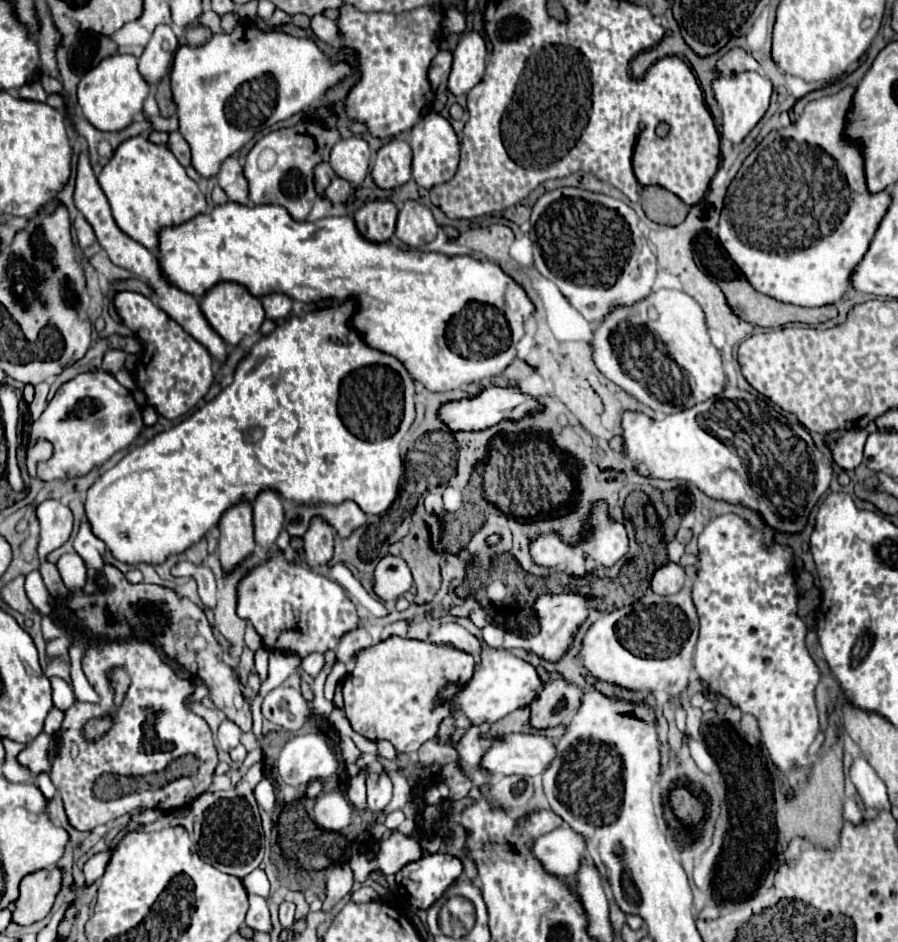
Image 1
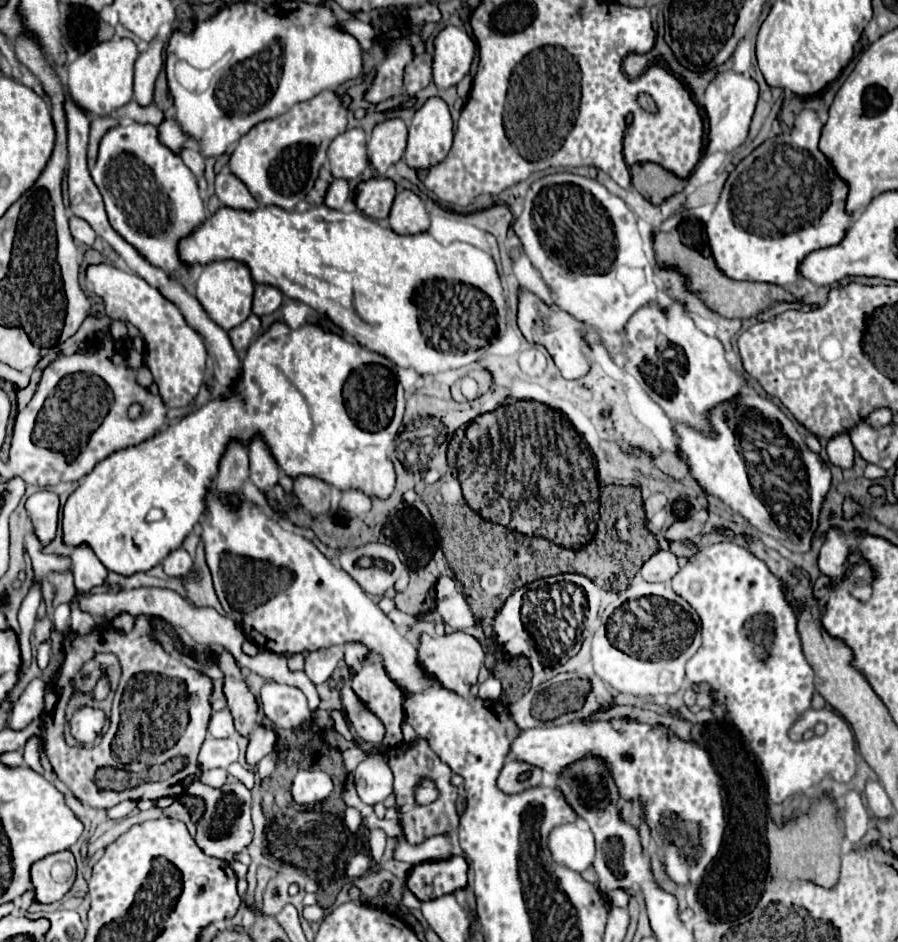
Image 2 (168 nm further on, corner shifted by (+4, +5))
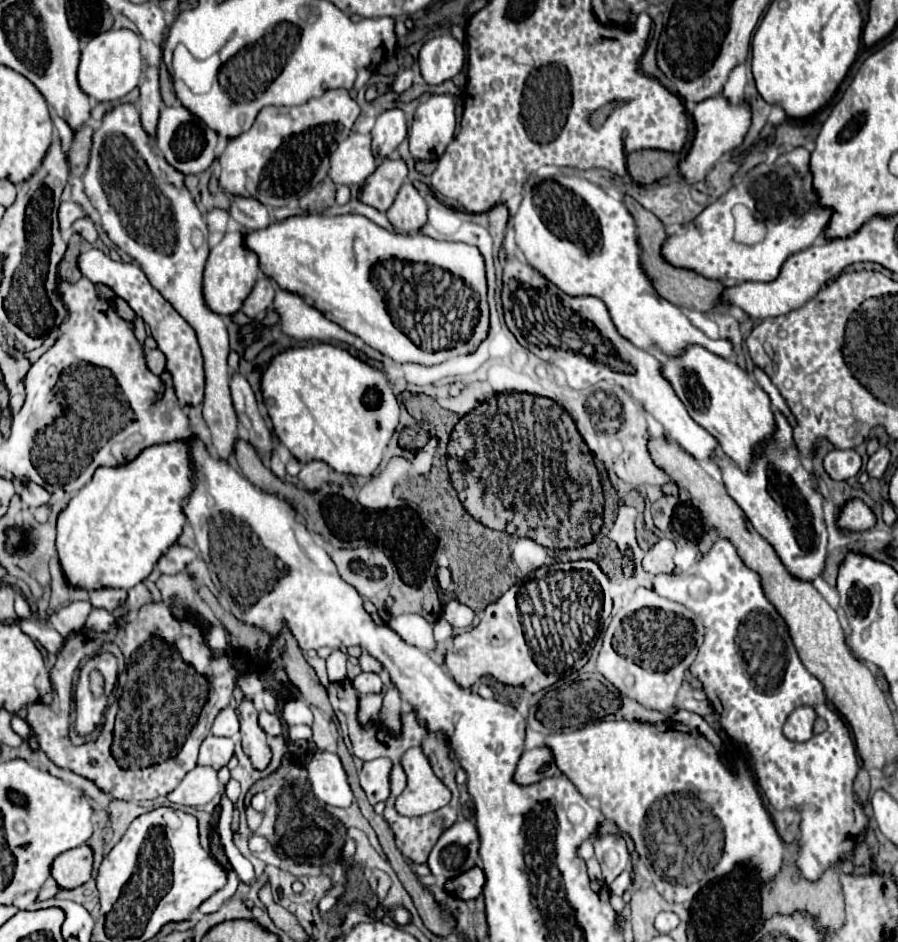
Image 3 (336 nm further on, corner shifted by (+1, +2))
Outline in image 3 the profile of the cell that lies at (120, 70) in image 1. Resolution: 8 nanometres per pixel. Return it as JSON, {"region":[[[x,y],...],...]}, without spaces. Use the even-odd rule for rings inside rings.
{"region":[[[108,29],[98,33],[88,41],[82,49],[78,81],[86,95],[94,97],[96,101],[116,101],[122,99],[139,85],[142,73],[142,55],[140,55],[140,35],[130,29]]]}

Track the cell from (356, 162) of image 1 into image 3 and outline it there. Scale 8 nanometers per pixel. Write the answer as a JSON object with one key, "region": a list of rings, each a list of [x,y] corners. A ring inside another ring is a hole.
{"region":[[[352,133],[330,155],[330,179],[336,185],[364,185],[376,171],[376,159],[370,151],[370,135]]]}

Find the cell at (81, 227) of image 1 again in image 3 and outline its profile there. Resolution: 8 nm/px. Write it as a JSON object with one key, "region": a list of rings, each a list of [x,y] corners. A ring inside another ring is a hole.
{"region":[[[76,219],[76,223],[74,223],[74,231],[76,233],[80,233],[88,243],[94,243],[96,239],[98,239],[98,231],[96,231],[96,227],[94,227],[94,223],[90,221],[90,219]]]}

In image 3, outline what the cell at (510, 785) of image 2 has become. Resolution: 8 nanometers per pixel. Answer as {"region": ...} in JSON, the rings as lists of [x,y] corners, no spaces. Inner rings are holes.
{"region":[[[536,747],[536,749],[524,751],[514,779],[520,785],[530,785],[530,783],[538,783],[540,779],[554,777],[556,773],[558,773],[558,767],[552,759],[552,751],[548,751],[548,747]]]}

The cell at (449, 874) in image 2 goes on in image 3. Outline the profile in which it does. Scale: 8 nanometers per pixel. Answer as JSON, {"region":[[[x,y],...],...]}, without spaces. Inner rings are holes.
{"region":[[[478,867],[446,883],[446,891],[450,891],[454,897],[464,901],[476,899],[482,893],[482,889],[484,889],[484,871]]]}

